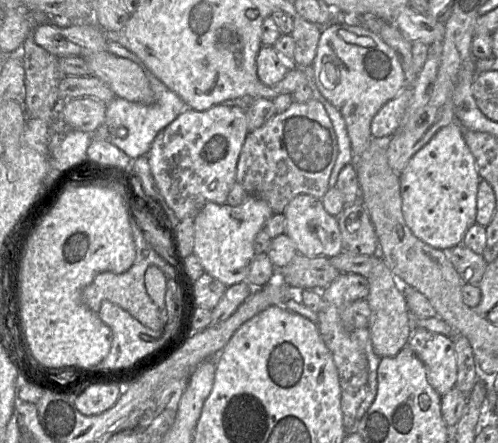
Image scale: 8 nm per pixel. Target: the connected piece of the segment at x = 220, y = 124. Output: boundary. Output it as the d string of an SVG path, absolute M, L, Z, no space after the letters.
M223 103L205 111L186 108L157 134L146 156L159 193L179 221L194 219L208 202L226 203L248 133L246 109Z

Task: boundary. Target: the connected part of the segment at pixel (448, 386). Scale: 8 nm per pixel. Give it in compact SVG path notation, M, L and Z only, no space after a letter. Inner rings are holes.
M413 328L408 346L425 366L430 385L443 396L455 387L457 360L451 337Z

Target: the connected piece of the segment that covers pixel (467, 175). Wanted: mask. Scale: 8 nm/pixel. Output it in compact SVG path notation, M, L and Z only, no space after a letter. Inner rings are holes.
M451 123L441 128L408 161L399 174L402 214L412 233L427 245L448 250L463 243L467 230L476 223L477 191L480 177L475 159L463 138L463 127Z

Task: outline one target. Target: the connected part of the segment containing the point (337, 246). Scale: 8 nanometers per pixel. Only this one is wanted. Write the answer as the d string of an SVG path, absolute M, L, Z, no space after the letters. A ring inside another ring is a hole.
M299 194L288 203L283 214L286 218L285 234L294 241L299 254L309 258L331 258L343 251L338 219L324 209L321 199Z

